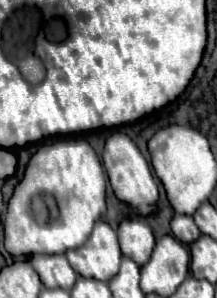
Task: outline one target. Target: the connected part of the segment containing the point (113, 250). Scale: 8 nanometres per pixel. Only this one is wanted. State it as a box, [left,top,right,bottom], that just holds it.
[66,220,120,280]

